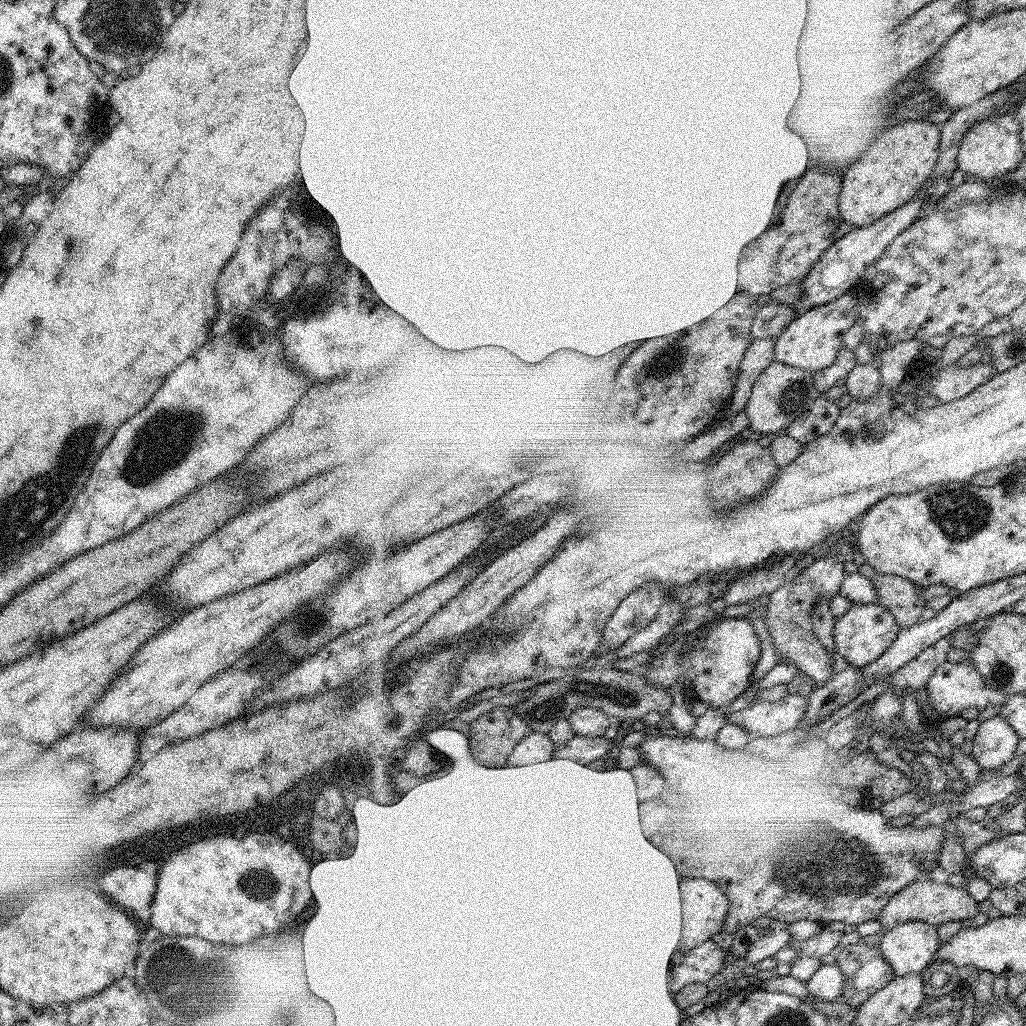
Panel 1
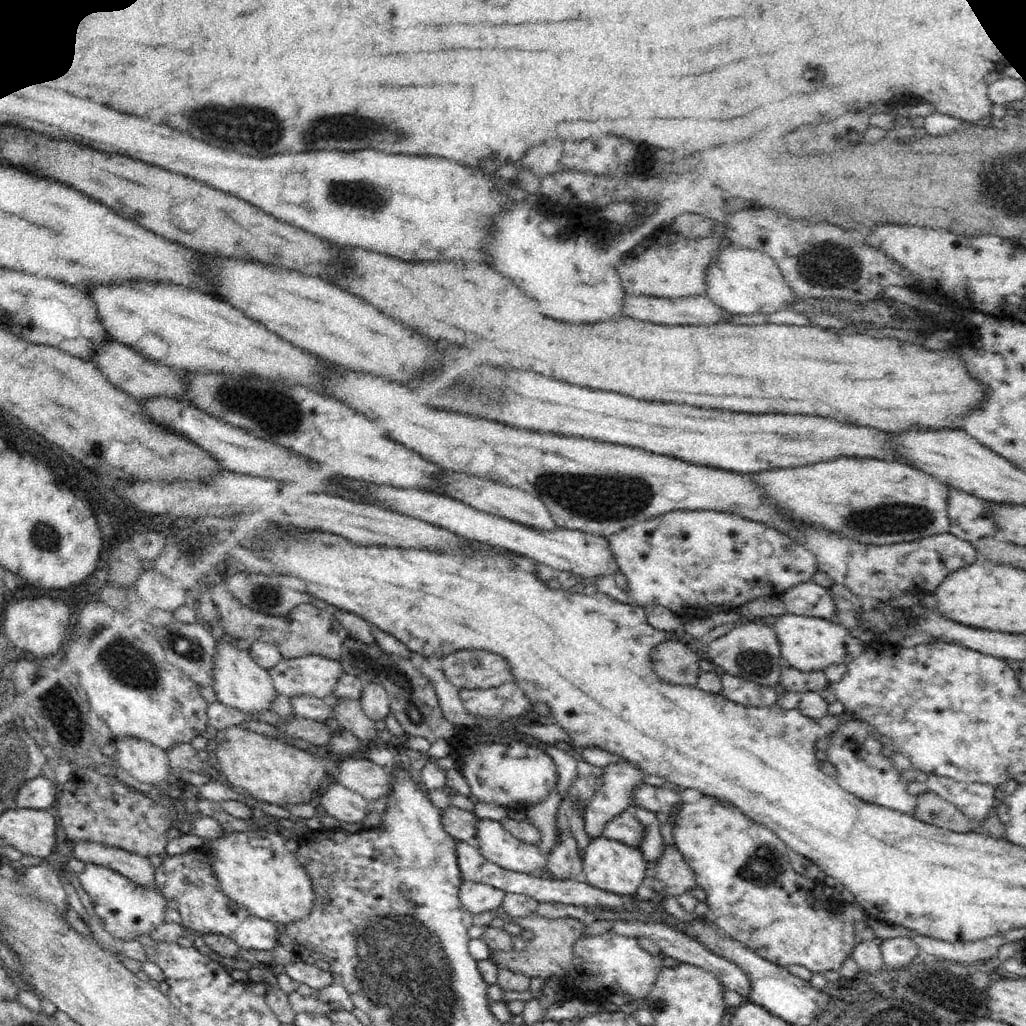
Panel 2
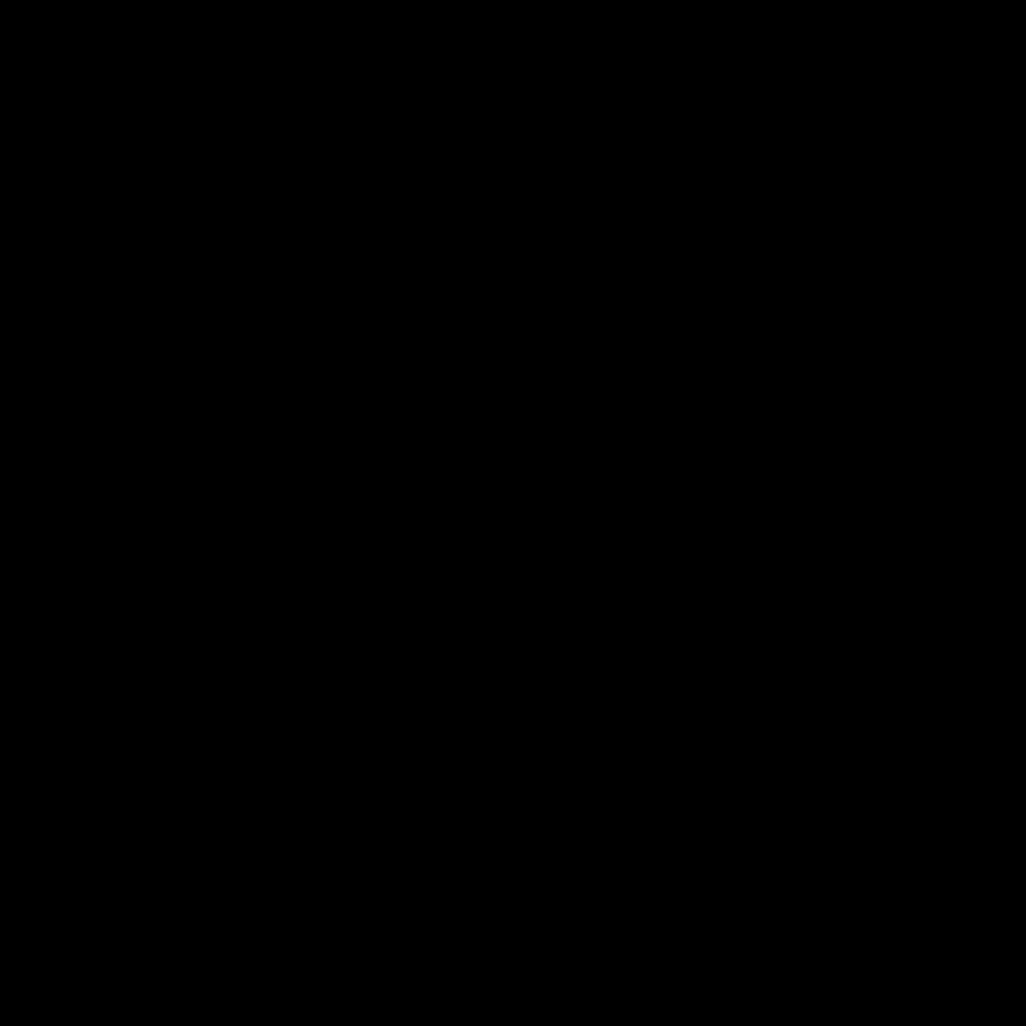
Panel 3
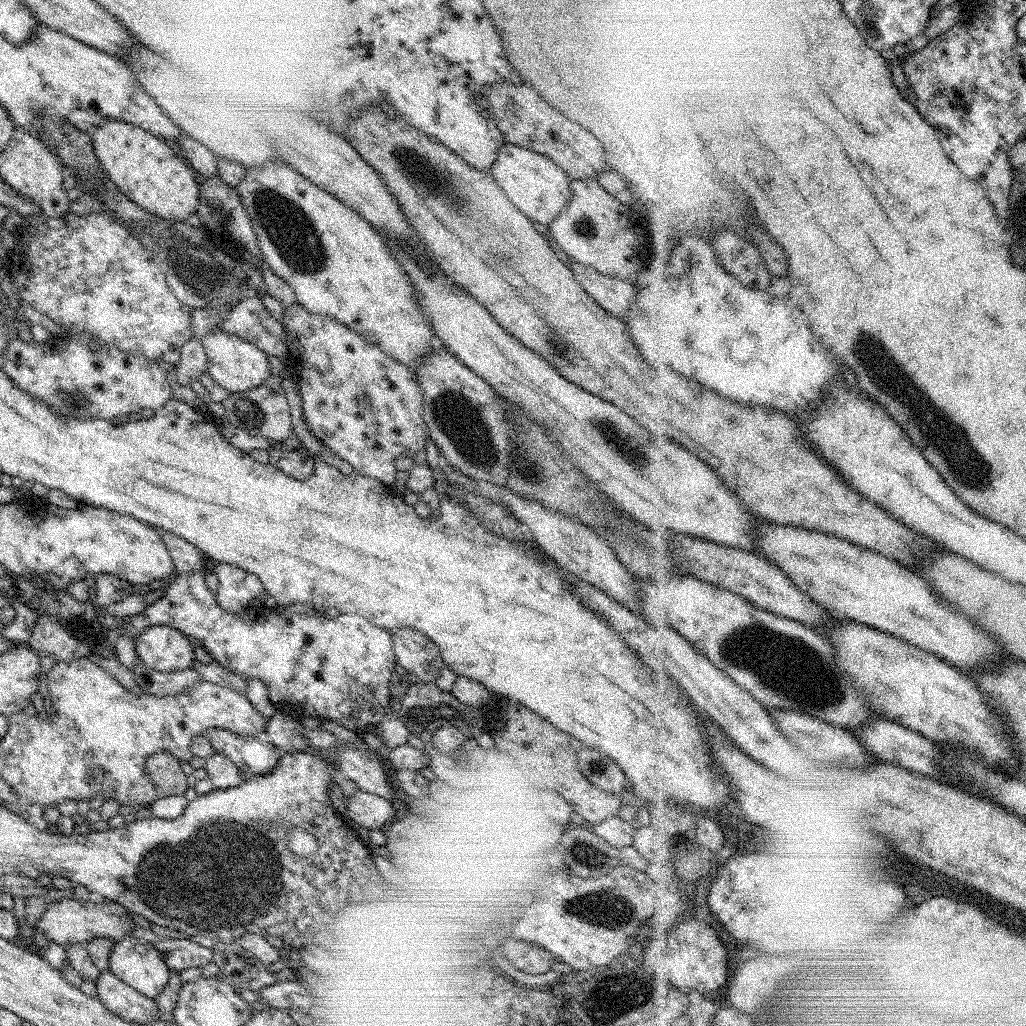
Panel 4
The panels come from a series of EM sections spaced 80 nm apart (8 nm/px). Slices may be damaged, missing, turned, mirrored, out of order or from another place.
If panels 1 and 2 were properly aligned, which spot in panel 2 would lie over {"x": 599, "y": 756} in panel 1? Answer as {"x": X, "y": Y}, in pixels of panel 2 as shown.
{"x": 354, "y": 727}

